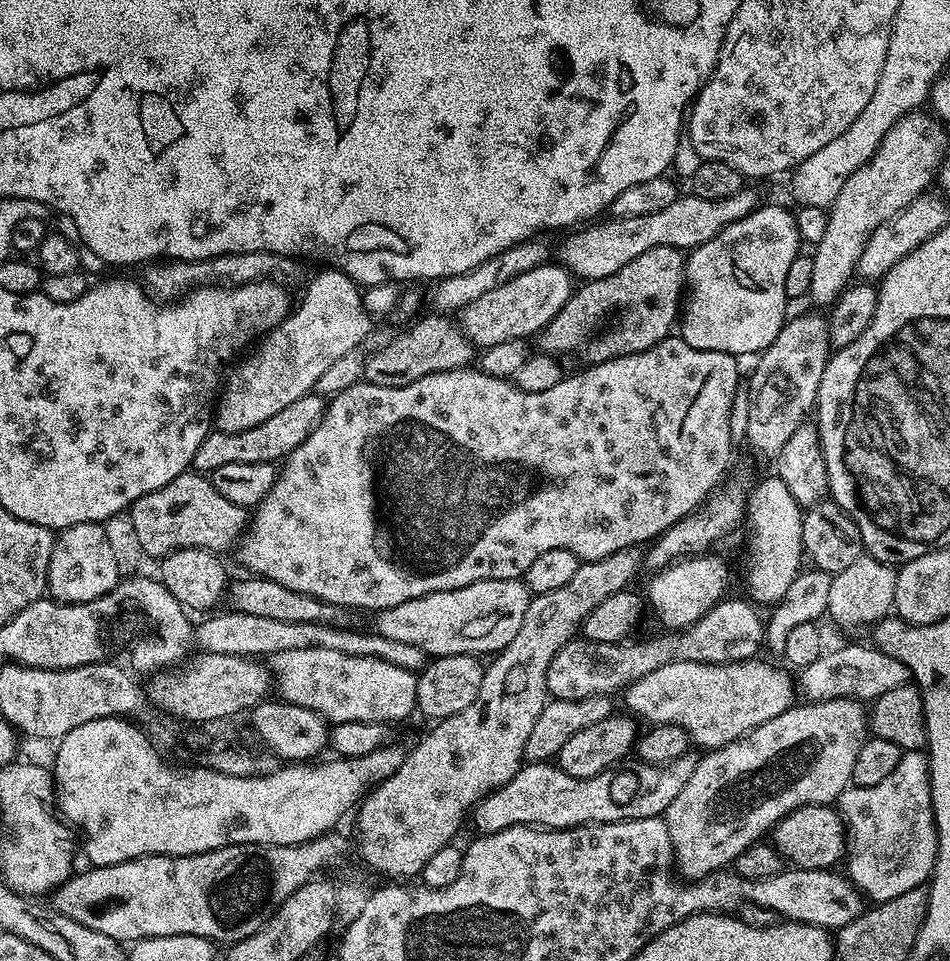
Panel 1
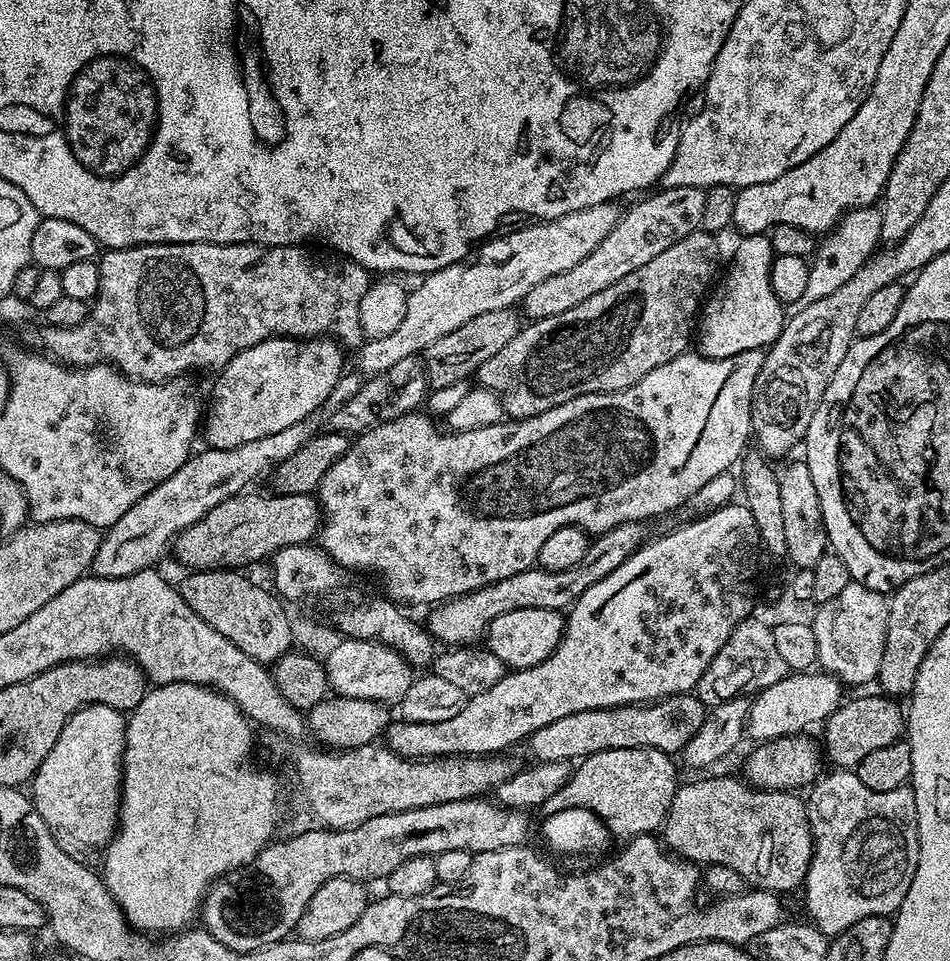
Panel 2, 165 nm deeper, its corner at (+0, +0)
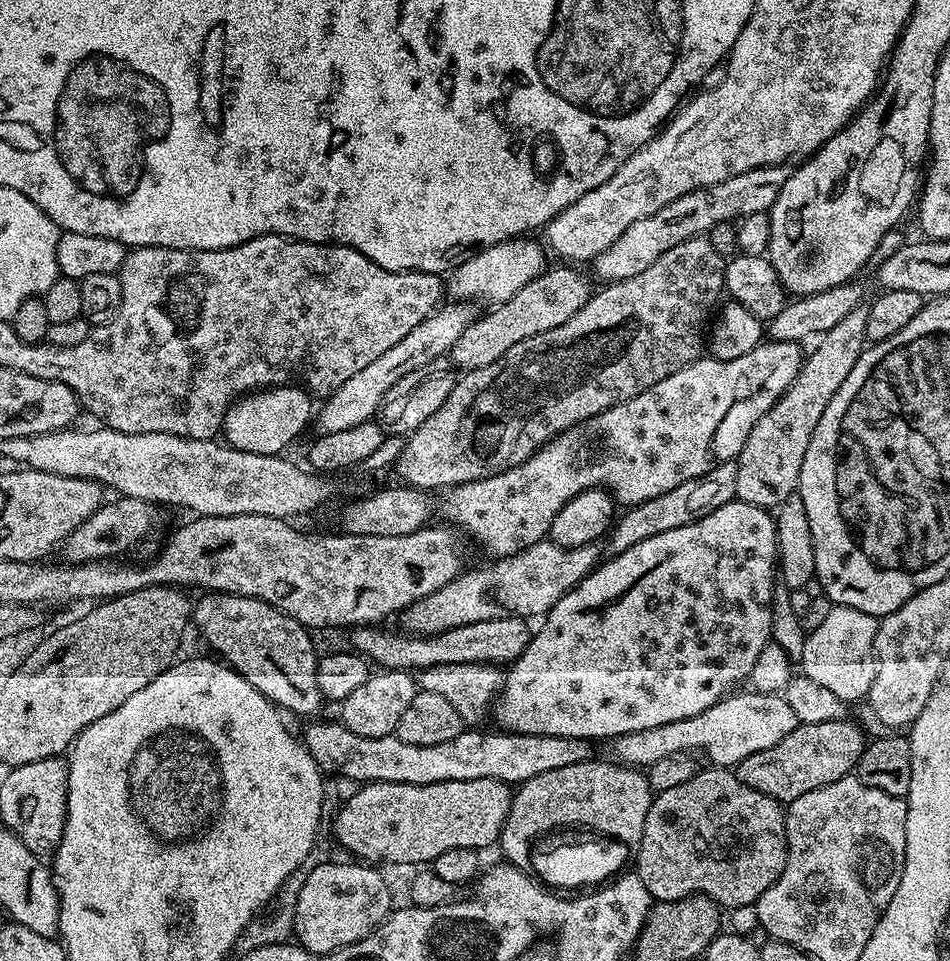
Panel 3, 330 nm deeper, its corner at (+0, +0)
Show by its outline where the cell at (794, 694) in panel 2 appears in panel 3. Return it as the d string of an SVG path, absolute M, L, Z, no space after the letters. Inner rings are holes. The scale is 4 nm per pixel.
M751 690L739 692L725 696L714 706L702 710L702 714L694 714L694 718L682 718L678 722L670 722L666 726L654 726L650 730L638 730L637 732L631 732L629 736L620 736L613 739L610 744L610 747L612 747L611 759L615 763L625 764L628 768L647 770L651 764L658 762L658 758L705 752L712 759L709 761L713 765L735 766L742 763L746 758L750 758L750 754L770 750L770 746L782 742L782 738L786 738L786 734L790 734L790 730L796 728L798 721L794 710L787 704L783 695L774 692L753 692Z

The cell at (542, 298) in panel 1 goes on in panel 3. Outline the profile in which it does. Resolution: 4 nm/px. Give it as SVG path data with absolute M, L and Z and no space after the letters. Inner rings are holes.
M787 163L771 164L758 170L746 170L746 174L734 174L734 178L726 178L726 182L690 190L690 194L682 194L682 198L674 198L670 206L662 206L662 210L654 210L654 214L646 214L646 218L638 218L638 222L622 230L614 246L602 250L602 254L591 261L590 268L596 271L595 279L611 282L634 278L634 274L642 274L650 262L662 258L666 250L674 250L678 242L707 234L716 223L736 222L750 214L768 212L782 186L786 186L790 175L788 167Z

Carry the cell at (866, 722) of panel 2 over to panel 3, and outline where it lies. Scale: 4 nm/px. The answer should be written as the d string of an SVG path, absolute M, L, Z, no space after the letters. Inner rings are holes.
M845 718L836 721L814 722L813 724L797 723L796 728L790 730L790 734L786 734L786 738L782 738L782 742L770 746L770 750L750 754L750 758L735 765L736 777L742 782L746 782L746 786L781 802L797 800L802 798L802 794L810 794L810 790L818 790L830 782L838 782L855 769L866 747L863 730L858 725L851 724L850 721L851 719Z

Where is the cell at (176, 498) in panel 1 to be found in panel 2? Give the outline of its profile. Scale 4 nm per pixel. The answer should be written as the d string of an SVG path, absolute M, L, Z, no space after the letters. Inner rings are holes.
M253 490L231 496L210 510L194 526L176 535L174 553L188 570L227 568L240 570L255 560L267 561L278 550L317 539L322 527L319 499L312 494L286 492L276 496L259 496Z

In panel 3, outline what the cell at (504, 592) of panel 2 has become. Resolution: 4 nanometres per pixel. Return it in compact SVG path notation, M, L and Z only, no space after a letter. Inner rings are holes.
M721 461L716 464L710 471L698 478L684 482L681 486L676 486L674 490L667 491L666 494L659 495L658 498L648 499L646 502L629 507L623 514L613 523L610 530L610 552L613 555L624 553L638 542L645 541L648 537L654 537L655 534L662 534L667 530L676 530L681 526L690 525L695 521L700 521L706 515L713 513L719 506L726 505L729 501L735 499L737 490L737 466L735 461Z

